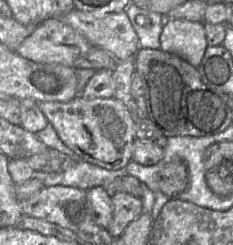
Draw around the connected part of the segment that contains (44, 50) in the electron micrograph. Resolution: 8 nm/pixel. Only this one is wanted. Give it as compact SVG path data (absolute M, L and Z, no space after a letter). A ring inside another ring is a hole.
M59 18L40 23L20 44L16 53L36 63L73 67L76 60L90 50L89 41Z

